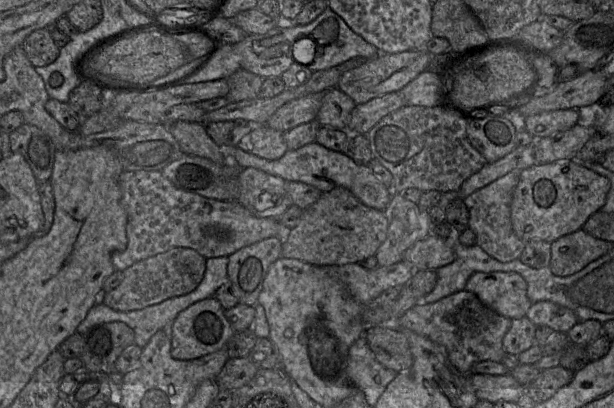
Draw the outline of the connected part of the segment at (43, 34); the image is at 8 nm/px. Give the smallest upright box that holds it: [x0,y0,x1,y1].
[21,28,60,67]

